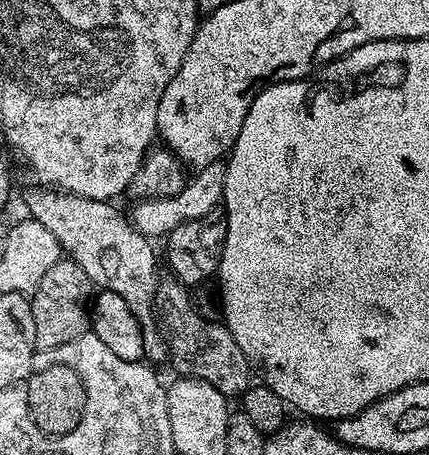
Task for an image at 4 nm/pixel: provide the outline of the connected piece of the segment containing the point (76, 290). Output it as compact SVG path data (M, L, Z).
M61 259L37 283L35 292L30 294L33 311L33 331L36 350L56 349L65 343L73 343L89 329L89 310L93 305L93 286L85 271L77 262Z

